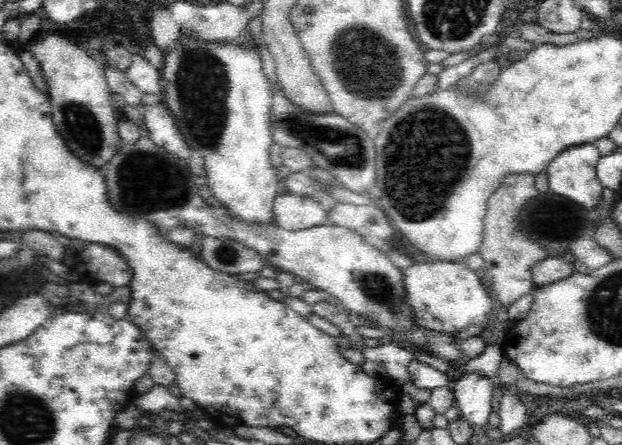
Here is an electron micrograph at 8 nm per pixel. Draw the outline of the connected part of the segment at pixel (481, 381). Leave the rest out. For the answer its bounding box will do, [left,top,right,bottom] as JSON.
[454,374,494,427]

